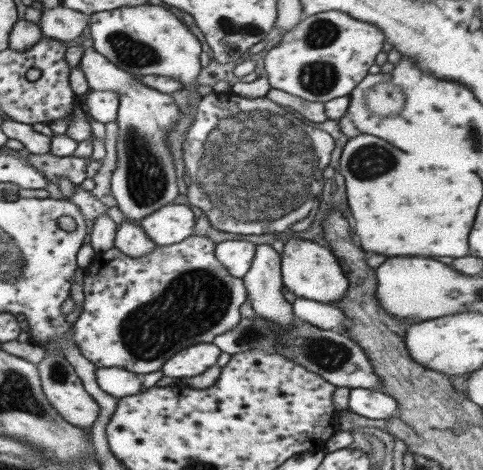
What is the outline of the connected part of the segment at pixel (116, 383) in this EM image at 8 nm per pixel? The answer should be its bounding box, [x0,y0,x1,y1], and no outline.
[95,367,144,398]

